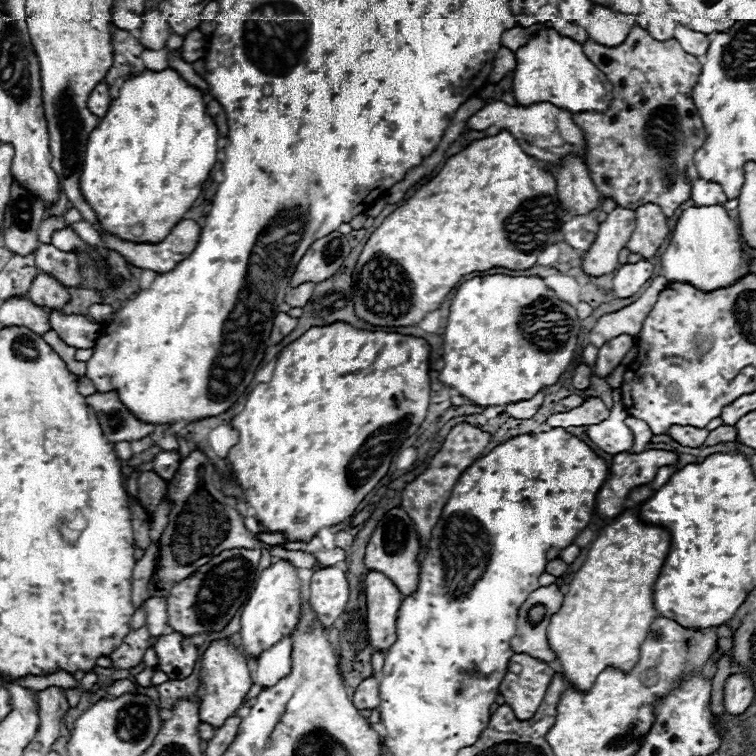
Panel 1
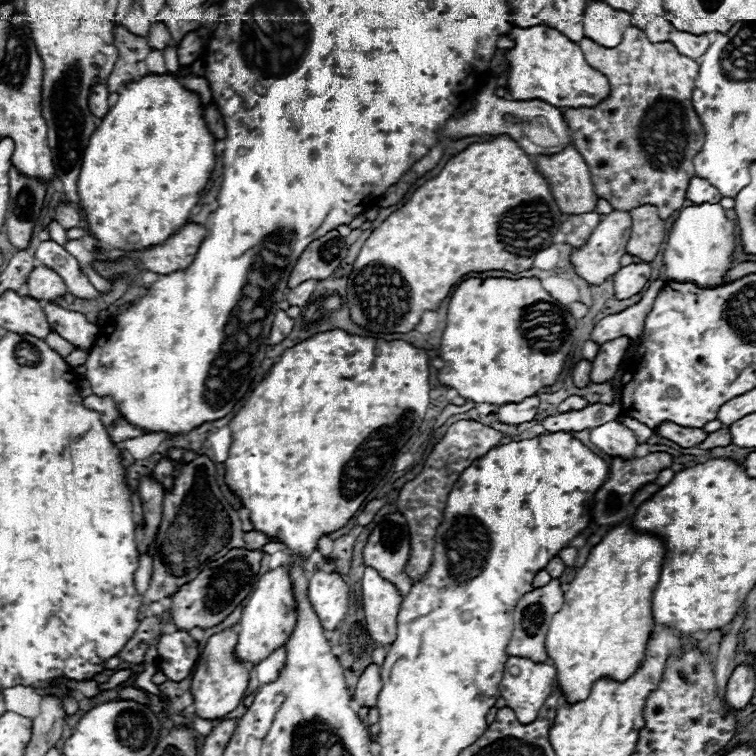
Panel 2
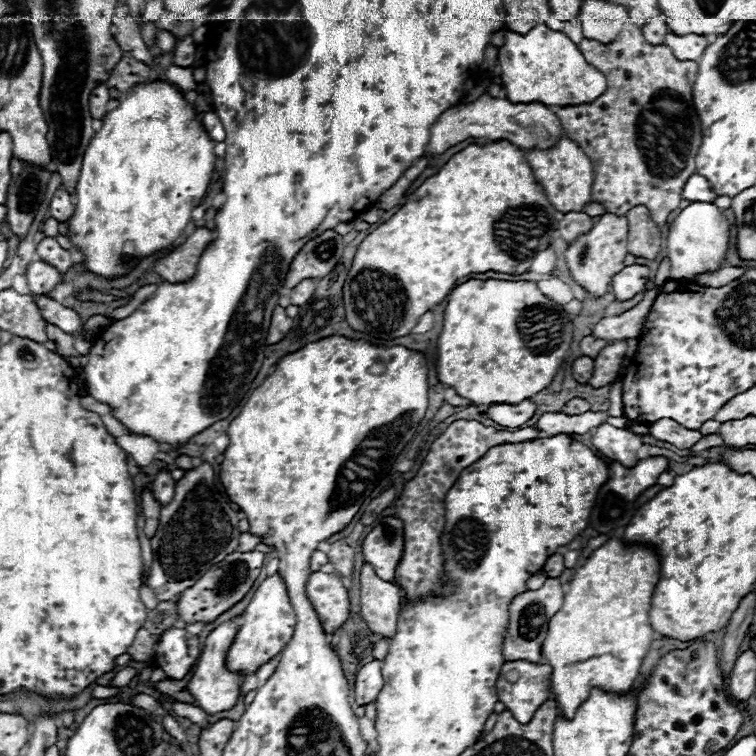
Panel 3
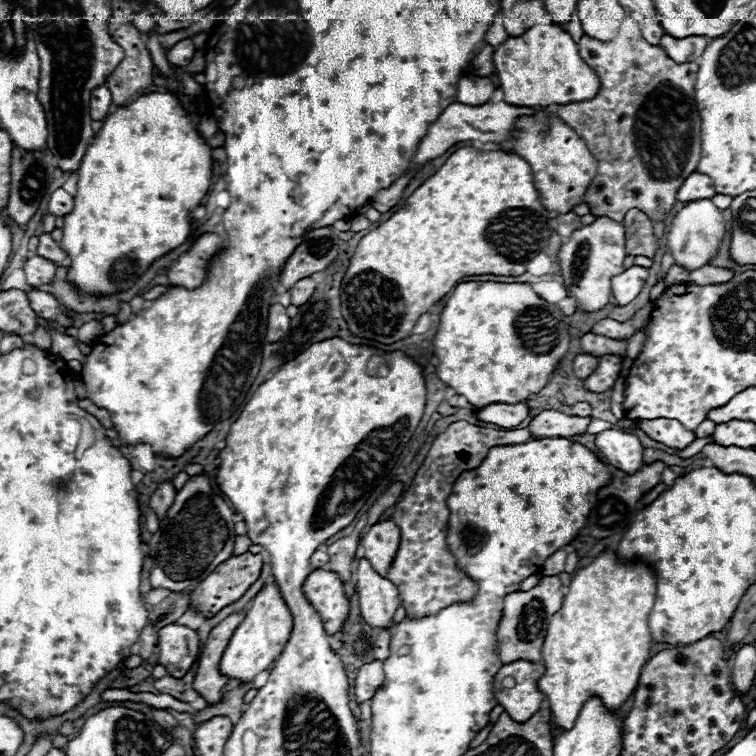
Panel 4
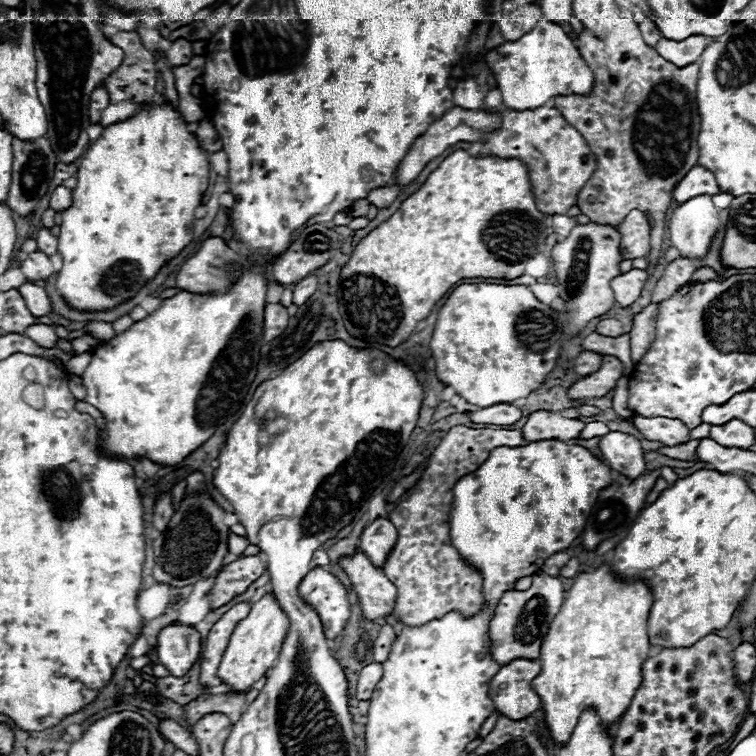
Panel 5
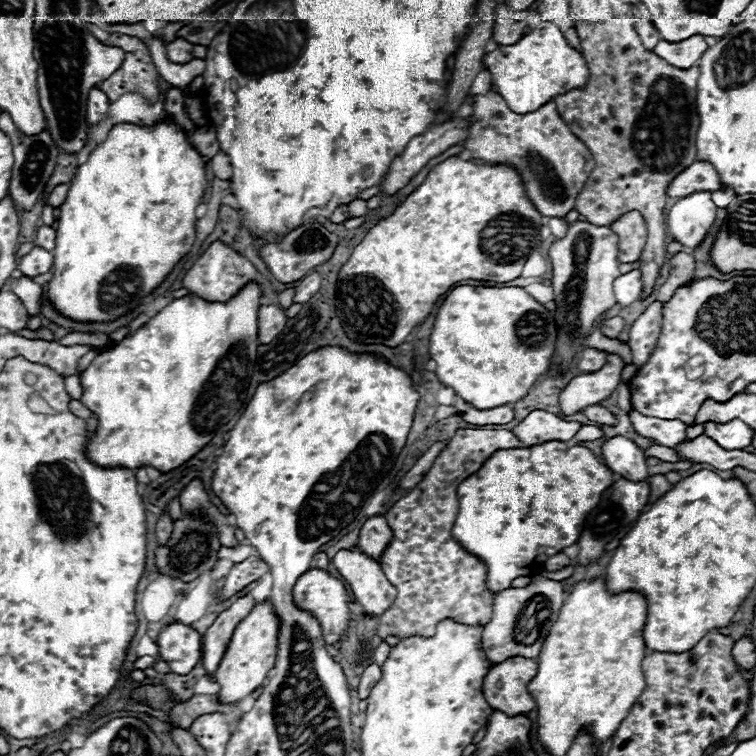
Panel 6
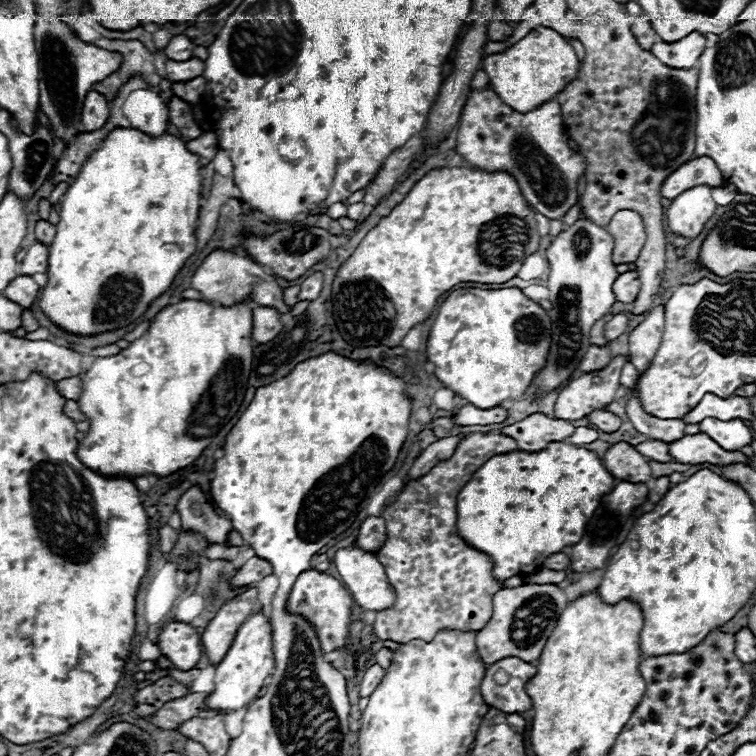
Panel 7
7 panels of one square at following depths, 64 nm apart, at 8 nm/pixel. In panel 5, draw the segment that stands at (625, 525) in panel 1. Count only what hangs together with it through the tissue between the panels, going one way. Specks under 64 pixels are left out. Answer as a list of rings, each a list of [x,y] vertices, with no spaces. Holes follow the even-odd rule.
[[[600,566],[594,572],[578,574],[574,578],[568,596],[550,624],[550,632],[546,634],[540,650],[542,670],[532,680],[532,690],[540,696],[544,722],[548,728],[548,738],[564,746],[572,730],[576,728],[582,712],[586,708],[594,708],[602,720],[604,728],[610,728],[630,706],[638,686],[642,684],[642,662],[648,658],[650,642],[646,634],[648,614],[652,606],[652,592],[650,588],[636,580],[636,582],[618,582],[610,570],[610,566]]]

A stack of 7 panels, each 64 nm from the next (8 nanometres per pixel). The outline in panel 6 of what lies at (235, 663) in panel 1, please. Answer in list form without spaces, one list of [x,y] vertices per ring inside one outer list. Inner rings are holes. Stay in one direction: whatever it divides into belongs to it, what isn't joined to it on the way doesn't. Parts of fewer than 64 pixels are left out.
[[[252,594],[238,598],[228,610],[220,612],[218,618],[204,632],[204,636],[202,636],[202,662],[204,662],[206,672],[214,674],[214,670],[218,668],[218,664],[230,644],[230,638],[232,638],[238,622],[242,622],[242,618],[246,618],[250,614],[254,604],[256,602],[254,602]]]

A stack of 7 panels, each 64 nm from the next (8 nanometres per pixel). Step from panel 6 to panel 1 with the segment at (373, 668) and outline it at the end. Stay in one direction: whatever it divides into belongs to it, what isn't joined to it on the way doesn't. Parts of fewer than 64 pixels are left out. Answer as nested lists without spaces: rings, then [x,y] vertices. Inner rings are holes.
[[[372,674],[370,678],[364,678],[356,692],[354,692],[354,706],[358,710],[362,708],[376,708],[380,704],[380,696],[378,696],[378,688],[380,688],[380,674]]]

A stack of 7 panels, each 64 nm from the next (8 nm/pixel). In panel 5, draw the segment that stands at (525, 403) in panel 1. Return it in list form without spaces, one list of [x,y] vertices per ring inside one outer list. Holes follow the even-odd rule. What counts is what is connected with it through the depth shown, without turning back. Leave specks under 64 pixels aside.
[[[496,404],[496,406],[488,406],[482,410],[470,412],[472,422],[476,422],[476,424],[498,424],[498,426],[514,424],[520,416],[522,416],[520,408],[516,408],[512,404]]]

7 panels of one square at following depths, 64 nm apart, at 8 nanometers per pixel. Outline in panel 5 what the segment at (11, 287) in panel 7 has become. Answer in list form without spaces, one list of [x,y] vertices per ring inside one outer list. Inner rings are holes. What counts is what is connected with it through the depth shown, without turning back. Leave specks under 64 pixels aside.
[[[24,282],[22,286],[18,286],[18,292],[22,294],[22,298],[26,298],[26,306],[34,316],[46,316],[52,312],[50,298],[42,286],[32,284],[32,282]]]

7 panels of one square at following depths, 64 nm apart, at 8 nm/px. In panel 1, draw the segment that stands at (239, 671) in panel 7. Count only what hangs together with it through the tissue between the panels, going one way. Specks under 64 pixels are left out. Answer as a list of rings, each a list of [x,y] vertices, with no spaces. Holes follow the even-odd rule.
[[[280,560],[262,570],[244,605],[240,620],[240,640],[246,656],[258,658],[262,650],[268,650],[270,646],[274,646],[274,642],[280,642],[286,634],[294,632],[300,618],[300,586],[302,580],[298,578],[296,568],[286,560]]]

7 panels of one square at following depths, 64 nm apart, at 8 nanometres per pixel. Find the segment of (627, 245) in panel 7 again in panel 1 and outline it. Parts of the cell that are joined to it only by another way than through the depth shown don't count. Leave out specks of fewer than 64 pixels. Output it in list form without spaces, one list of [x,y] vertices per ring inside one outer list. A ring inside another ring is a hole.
[[[652,202],[638,206],[634,212],[636,212],[636,228],[634,228],[626,248],[632,254],[640,254],[642,258],[650,260],[668,236],[666,216],[662,214],[660,206],[652,204]]]

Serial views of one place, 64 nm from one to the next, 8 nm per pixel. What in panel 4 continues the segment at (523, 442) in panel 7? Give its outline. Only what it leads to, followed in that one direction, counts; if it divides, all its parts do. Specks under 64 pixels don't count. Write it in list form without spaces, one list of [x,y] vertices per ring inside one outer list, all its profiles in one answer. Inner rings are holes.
[[[544,410],[532,418],[528,430],[532,438],[556,438],[556,436],[570,438],[584,434],[588,424],[590,424],[590,416],[580,418],[580,416],[566,416],[558,410]]]

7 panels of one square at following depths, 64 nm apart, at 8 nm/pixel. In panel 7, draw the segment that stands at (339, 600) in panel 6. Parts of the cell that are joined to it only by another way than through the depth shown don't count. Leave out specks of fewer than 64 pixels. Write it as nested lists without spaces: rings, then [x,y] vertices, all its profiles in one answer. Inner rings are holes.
[[[318,570],[302,572],[296,578],[290,598],[288,598],[290,614],[302,616],[314,626],[314,632],[320,640],[324,656],[346,646],[346,640],[350,636],[350,624],[352,624],[352,604],[354,602],[352,602],[352,596],[348,594],[348,590],[336,578],[332,578],[324,572],[318,572]]]

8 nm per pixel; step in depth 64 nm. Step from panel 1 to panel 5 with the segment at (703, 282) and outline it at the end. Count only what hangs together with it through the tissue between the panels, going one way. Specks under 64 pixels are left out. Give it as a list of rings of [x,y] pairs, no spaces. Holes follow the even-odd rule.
[[[702,194],[702,196],[694,196],[686,202],[682,202],[670,216],[670,224],[668,224],[668,236],[672,246],[678,248],[680,256],[686,258],[702,258],[708,252],[710,240],[718,230],[718,208],[712,204],[712,196]]]

